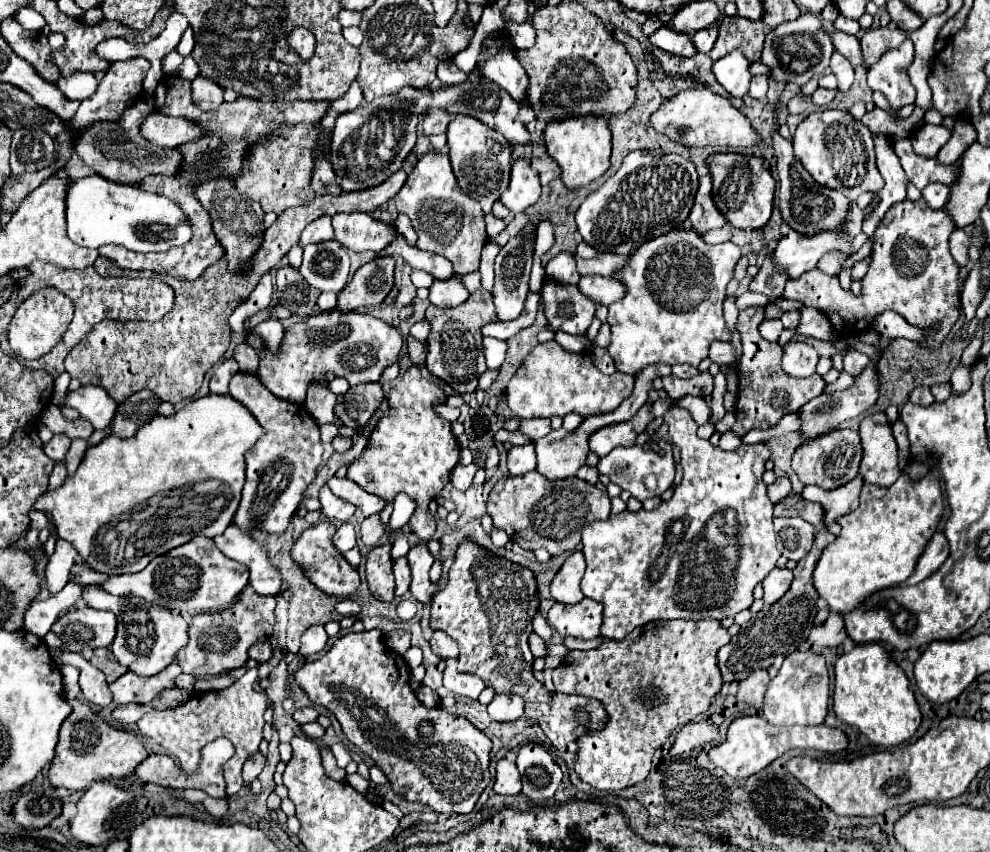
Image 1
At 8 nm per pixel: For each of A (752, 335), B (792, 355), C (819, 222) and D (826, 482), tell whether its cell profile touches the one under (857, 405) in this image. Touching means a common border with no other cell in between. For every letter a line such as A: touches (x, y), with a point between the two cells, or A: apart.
A: touches (808, 401)
B: apart
C: apart
D: touches (823, 434)

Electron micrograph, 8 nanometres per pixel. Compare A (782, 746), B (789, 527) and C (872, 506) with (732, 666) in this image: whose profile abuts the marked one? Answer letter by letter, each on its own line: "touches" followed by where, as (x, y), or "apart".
A: apart
B: touches (811, 547)
C: touches (815, 568)

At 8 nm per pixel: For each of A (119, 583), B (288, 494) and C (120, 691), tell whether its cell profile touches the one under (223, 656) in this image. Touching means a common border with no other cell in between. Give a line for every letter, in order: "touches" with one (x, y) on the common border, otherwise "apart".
A: touches (226, 607)
B: apart
C: touches (179, 665)

